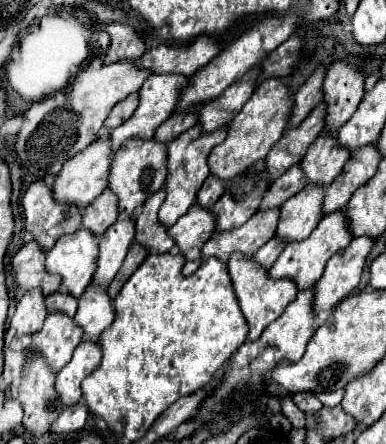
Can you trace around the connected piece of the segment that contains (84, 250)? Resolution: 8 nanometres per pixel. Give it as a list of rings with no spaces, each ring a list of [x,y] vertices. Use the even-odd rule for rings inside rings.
[[[78,229],[72,235],[62,235],[46,253],[46,271],[60,275],[60,289],[72,297],[80,297],[96,271],[98,239],[90,231]]]

